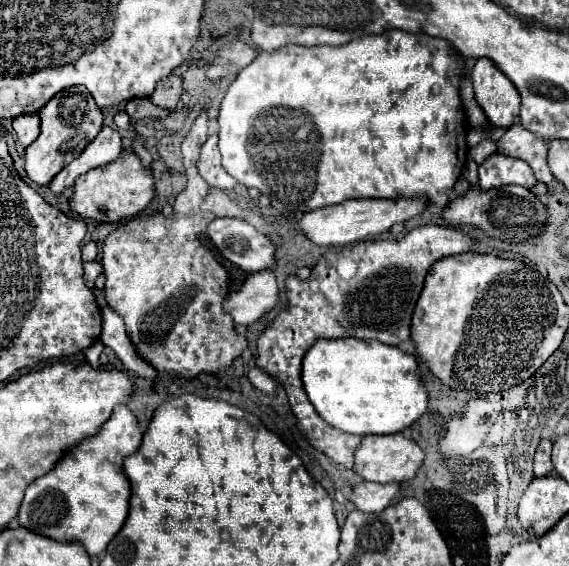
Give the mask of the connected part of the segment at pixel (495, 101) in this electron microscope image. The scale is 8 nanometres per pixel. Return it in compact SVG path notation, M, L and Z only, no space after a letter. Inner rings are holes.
M476 60L472 68L474 98L488 122L496 128L510 128L520 114L520 94L512 82L488 60Z

